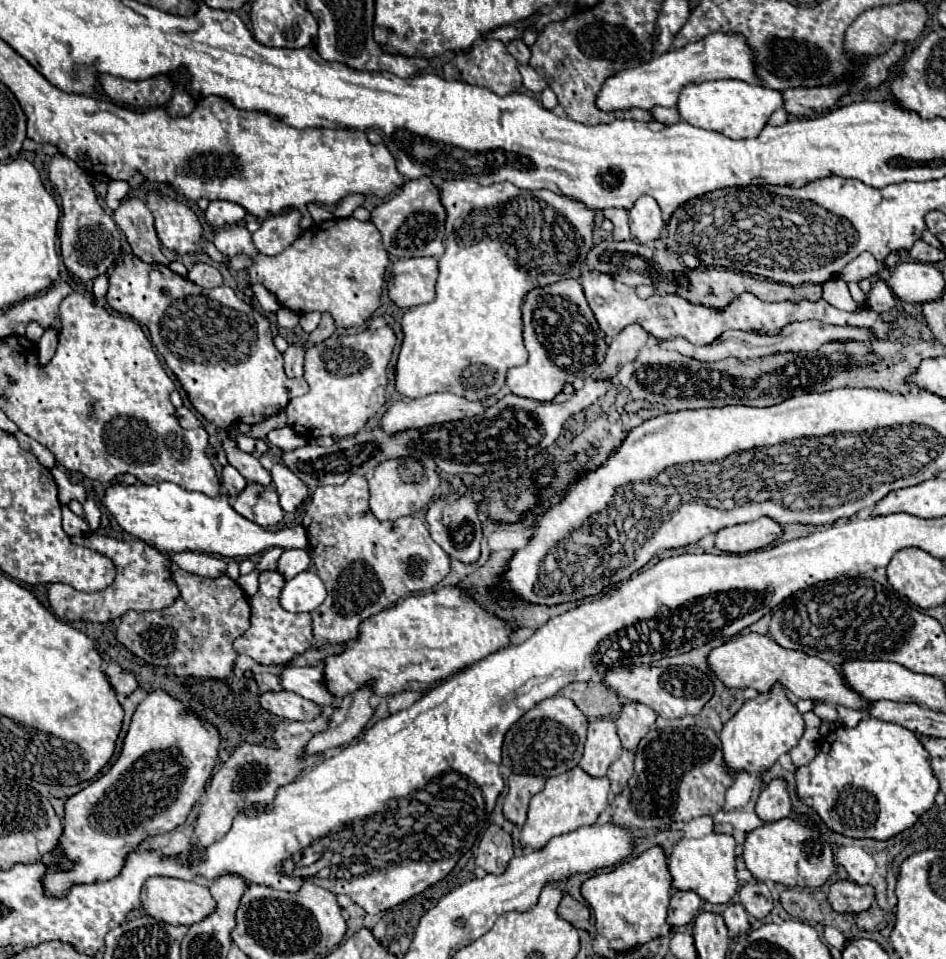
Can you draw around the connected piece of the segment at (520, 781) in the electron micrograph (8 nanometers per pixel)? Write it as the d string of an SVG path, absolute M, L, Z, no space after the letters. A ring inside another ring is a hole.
M511 775L509 777L509 791L503 801L503 815L507 821L521 827L527 817L529 801L535 793L539 793L545 785L543 777L533 775Z

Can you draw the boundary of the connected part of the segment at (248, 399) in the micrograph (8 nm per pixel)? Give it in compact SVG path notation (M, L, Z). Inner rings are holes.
M123 235L122 239L125 257L109 275L109 291L105 295L105 301L117 313L127 315L139 325L147 327L153 347L161 353L167 367L177 375L181 387L185 389L195 411L201 417L215 423L217 429L225 429L231 423L255 425L271 415L277 415L287 407L291 397L299 397L309 389L305 387L303 379L285 379L283 355L273 345L273 335L267 317L257 313L245 301L241 301L231 287L199 287L189 279L183 279L181 275L173 273L165 265L145 263L137 259ZM161 289L169 289L169 297L165 297Z

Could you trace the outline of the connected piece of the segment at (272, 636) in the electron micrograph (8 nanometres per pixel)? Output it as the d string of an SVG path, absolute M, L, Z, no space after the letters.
M263 571L259 575L259 589L249 597L251 625L245 635L237 637L233 647L239 655L247 655L261 665L287 665L293 657L303 655L313 643L313 627L309 613L289 613L279 603L279 593L285 579L277 571Z

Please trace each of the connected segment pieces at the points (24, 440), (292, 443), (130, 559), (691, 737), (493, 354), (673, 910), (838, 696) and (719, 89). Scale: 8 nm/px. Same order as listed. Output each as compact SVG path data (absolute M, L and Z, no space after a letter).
M19 431L15 437L17 437L17 441L21 443L21 447L25 447L27 451L31 451L31 453L39 459L39 463L41 463L43 467L47 467L47 469L53 469L53 467L55 467L55 457L53 457L53 453L51 453L47 447L43 447L39 441L23 435L21 431Z
M283 427L281 431L271 431L269 435L267 435L267 441L271 443L271 445L275 445L275 447L279 447L281 451L293 451L293 449L297 449L297 447L305 447L307 445L307 439L305 437L301 437L301 435L297 435L291 427Z
M89 533L85 537L71 537L73 543L89 547L107 555L115 561L117 575L115 581L97 593L83 593L63 583L53 583L49 587L49 603L51 609L67 619L67 621L89 621L89 623L107 623L119 619L125 611L161 611L179 597L179 589L171 577L171 559L169 555L161 553L159 549L147 545L145 541L131 539L131 541L117 541L113 537L105 537L99 533Z
M651 729L639 743L635 753L635 777L629 779L625 791L613 799L613 823L637 829L661 829L671 823L687 823L701 815L715 815L725 803L725 791L735 781L735 775L725 775L721 767L721 741L713 729Z
M457 179L457 181L443 181L439 185L441 189L441 203L447 211L447 221L445 221L445 253L439 259L439 279L437 279L437 299L433 303L425 303L425 305L417 305L411 307L403 319L401 319L401 327L403 327L403 345L399 351L399 361L397 361L397 377L395 377L395 387L403 397L409 399L417 399L417 397L425 397L431 393L455 393L459 397L465 397L469 401L483 401L487 397L493 397L499 393L499 389L505 385L507 379L507 371L511 367L523 365L527 361L527 349L523 345L523 321L521 321L521 305L525 295L531 289L537 287L545 287L551 283L557 283L561 279L577 279L581 275L583 263L587 253L591 251L593 243L593 227L595 227L595 209L589 209L587 205L583 205L581 201L573 199L573 197L565 197L565 195L557 195L549 189L541 189L541 191L525 191L525 189L517 189L511 183L493 183L493 185L479 185L475 181L469 179Z
M675 891L671 895L667 923L671 927L689 925L693 921L693 917L699 913L701 905L703 905L703 901L695 891Z
M747 633L735 639L729 639L725 645L717 647L709 655L709 665L717 673L717 677L727 685L727 687L753 687L761 693L767 693L773 689L775 683L781 683L785 691L793 693L799 699L811 699L811 701L821 701L829 705L843 705L855 711L867 711L871 703L863 699L857 691L849 687L841 671L823 659L805 655L803 651L791 651L785 649L769 635L759 635L759 633Z
M717 79L717 81L703 81L699 85L689 85L679 95L679 115L681 121L707 129L707 131L719 131L731 139L751 139L759 137L763 127L767 125L767 119L773 111L783 107L783 95L781 91L769 89L765 85L751 85L739 79Z

